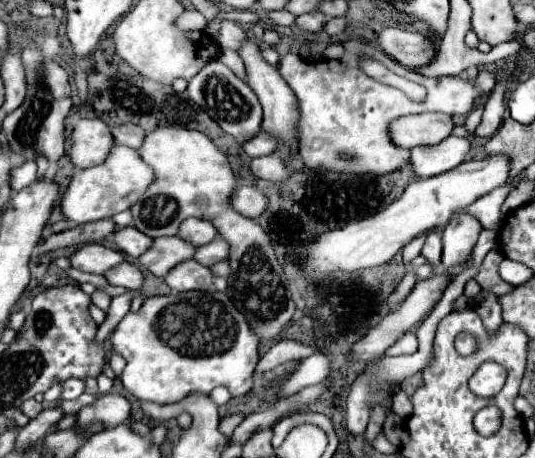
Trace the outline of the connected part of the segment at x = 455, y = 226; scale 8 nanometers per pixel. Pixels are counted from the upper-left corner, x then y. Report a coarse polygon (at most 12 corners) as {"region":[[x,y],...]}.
{"region":[[468,213],[442,229],[442,265],[466,261],[484,227]]}

